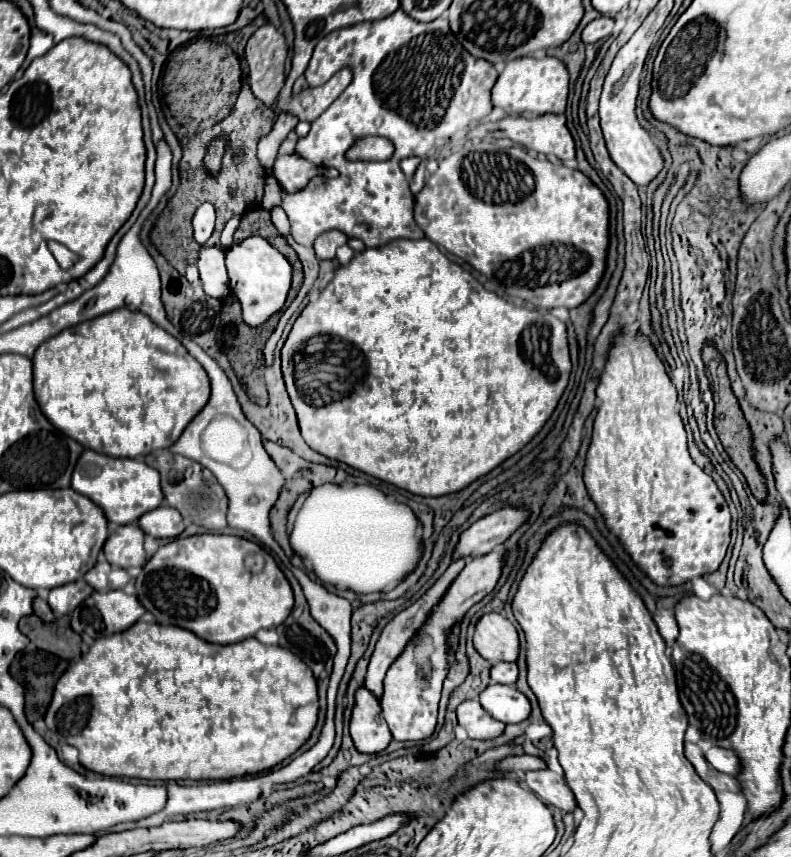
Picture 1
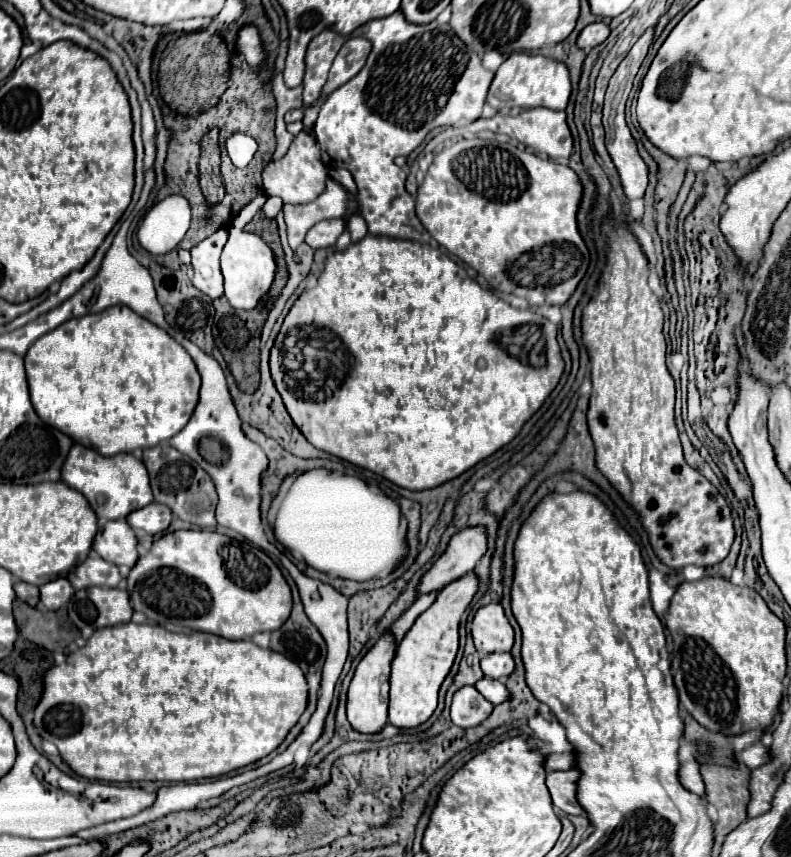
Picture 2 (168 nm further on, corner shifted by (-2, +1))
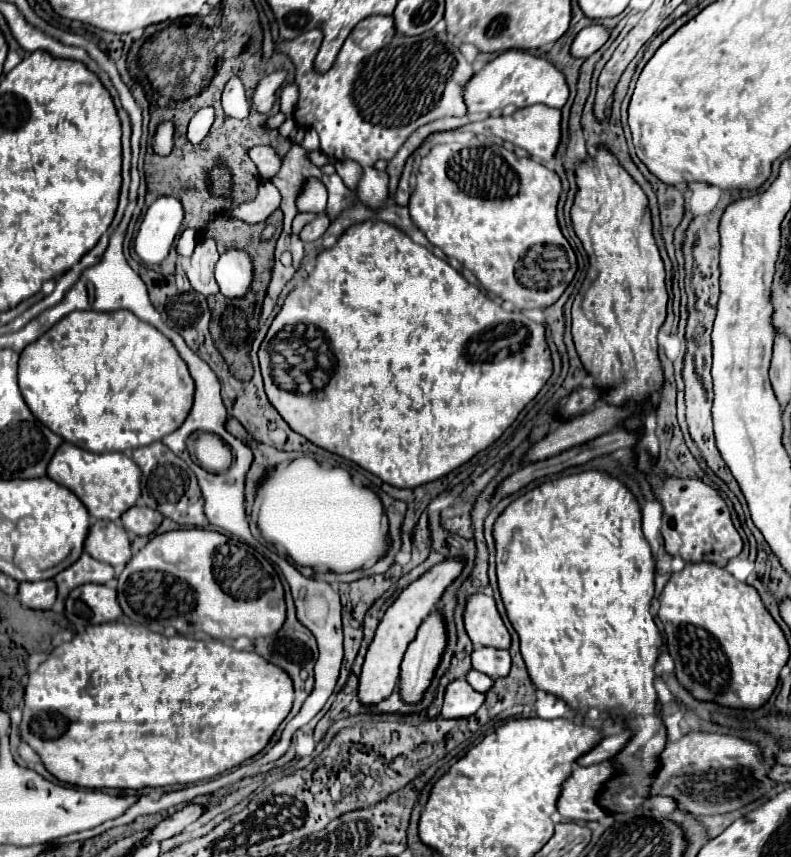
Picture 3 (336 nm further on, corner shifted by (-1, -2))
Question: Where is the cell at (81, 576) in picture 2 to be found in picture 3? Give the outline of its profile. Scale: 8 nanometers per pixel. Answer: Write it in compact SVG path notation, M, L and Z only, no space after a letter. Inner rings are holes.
M83 552L81 558L73 566L69 566L67 570L63 570L55 576L55 582L59 588L59 598L65 600L73 588L83 586L83 584L91 584L91 582L93 584L107 584L113 576L115 576L113 566L99 562L99 560L91 558L87 552Z

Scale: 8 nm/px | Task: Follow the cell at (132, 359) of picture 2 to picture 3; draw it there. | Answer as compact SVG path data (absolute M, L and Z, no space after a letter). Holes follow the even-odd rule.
M83 310L83 312L67 314L61 322L57 322L57 326L47 330L37 342L31 342L29 346L25 346L25 350L21 352L21 358L19 358L19 388L21 388L21 394L23 394L29 410L33 412L33 416L37 420L41 420L51 432L59 434L67 442L81 446L83 450L103 454L103 452L127 452L127 450L135 450L135 448L141 448L141 446L149 446L149 444L161 440L163 436L171 434L173 430L177 430L181 426L181 422L185 422L185 418L189 416L189 410L193 406L195 382L193 382L185 362L181 362L181 356L175 350L175 346L171 344L171 340L165 338L151 324L145 324L143 320L139 320L129 310L115 310L115 312Z

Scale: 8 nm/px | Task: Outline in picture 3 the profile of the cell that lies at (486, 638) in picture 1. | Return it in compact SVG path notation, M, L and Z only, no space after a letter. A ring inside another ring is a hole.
M475 594L467 600L465 608L465 630L473 644L493 646L493 648L509 648L511 636L507 626L503 624L495 598L485 594Z

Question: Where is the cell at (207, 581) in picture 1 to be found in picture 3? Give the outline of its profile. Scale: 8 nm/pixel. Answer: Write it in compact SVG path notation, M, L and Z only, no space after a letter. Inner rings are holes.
M173 530L155 536L141 548L119 574L117 602L123 614L137 624L171 626L179 634L205 632L217 640L235 640L239 636L261 638L275 634L285 622L285 598L281 580L271 562L255 548L235 536L225 536L215 530Z

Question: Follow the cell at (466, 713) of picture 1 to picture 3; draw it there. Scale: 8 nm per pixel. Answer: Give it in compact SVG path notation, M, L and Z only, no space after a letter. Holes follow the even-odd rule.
M453 680L445 690L445 704L441 714L449 720L469 718L481 708L483 702L485 696L475 692L467 680Z

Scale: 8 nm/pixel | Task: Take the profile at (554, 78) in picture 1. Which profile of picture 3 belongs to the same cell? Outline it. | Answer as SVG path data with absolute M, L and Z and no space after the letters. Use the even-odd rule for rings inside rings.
M507 50L499 54L495 60L491 60L481 72L477 72L463 90L465 104L469 112L487 112L501 110L509 104L517 108L533 106L533 104L545 104L551 108L563 108L569 98L569 88L565 82L565 76L547 60L531 56L529 52L521 50Z

